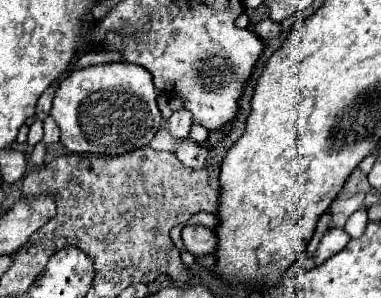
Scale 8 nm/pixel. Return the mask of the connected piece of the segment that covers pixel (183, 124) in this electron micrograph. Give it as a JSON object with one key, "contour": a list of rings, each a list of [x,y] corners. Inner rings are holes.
{"contour":[[[186,109],[174,111],[168,119],[164,119],[164,127],[172,137],[188,137],[192,125],[192,115],[186,113]]]}

